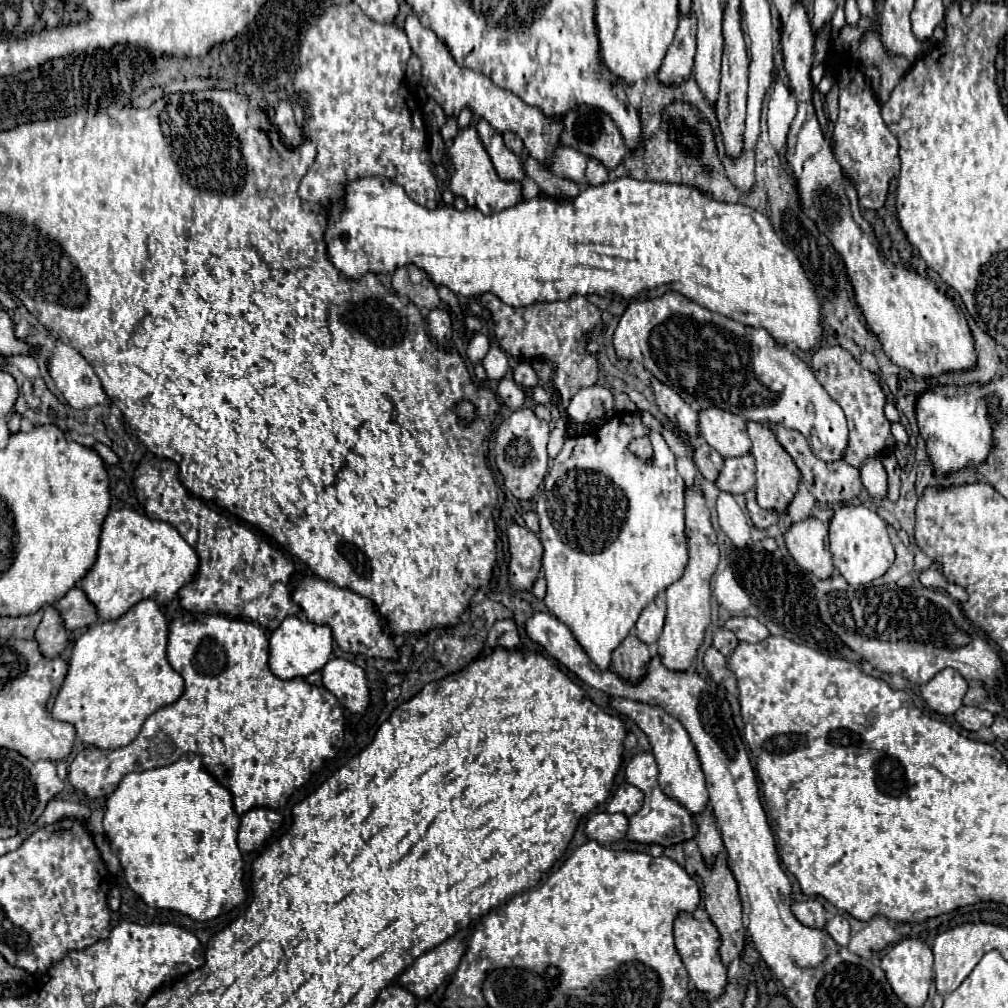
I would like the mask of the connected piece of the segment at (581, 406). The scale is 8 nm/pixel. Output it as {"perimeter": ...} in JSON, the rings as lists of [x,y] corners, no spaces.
{"perimeter":[[[590,386],[590,388],[582,388],[572,398],[566,412],[568,412],[570,420],[584,424],[588,420],[602,418],[608,410],[612,410],[612,406],[614,406],[614,398],[612,398],[612,392],[608,388]]]}

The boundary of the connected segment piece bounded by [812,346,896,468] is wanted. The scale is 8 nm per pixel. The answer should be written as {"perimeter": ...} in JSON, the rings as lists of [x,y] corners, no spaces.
{"perimeter":[[[826,346],[820,348],[812,356],[812,372],[818,378],[818,382],[826,388],[832,400],[836,400],[848,420],[848,430],[850,430],[850,440],[848,448],[844,452],[844,460],[850,462],[852,466],[860,468],[862,462],[868,456],[878,456],[882,450],[892,448],[896,444],[892,432],[890,432],[890,422],[884,416],[884,404],[886,396],[878,384],[878,376],[870,370],[864,370],[852,356],[840,346]]]}

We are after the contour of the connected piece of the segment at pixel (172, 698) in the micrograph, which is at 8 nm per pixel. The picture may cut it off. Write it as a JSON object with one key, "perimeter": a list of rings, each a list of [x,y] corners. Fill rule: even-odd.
{"perimeter":[[[142,600],[124,616],[110,622],[96,622],[74,644],[68,676],[54,700],[52,718],[76,728],[76,738],[84,746],[116,750],[128,746],[138,734],[144,720],[162,706],[176,702],[184,692],[182,676],[166,660],[168,622],[154,600]]]}

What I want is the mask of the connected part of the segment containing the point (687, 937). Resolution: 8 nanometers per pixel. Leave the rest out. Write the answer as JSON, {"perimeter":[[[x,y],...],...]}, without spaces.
{"perimeter":[[[680,912],[674,920],[674,940],[676,940],[678,956],[682,958],[686,970],[688,970],[688,976],[696,984],[696,988],[700,992],[706,992],[706,994],[718,998],[726,986],[726,968],[718,956],[720,938],[718,938],[716,926],[708,920],[706,922],[696,920],[690,912]]]}

